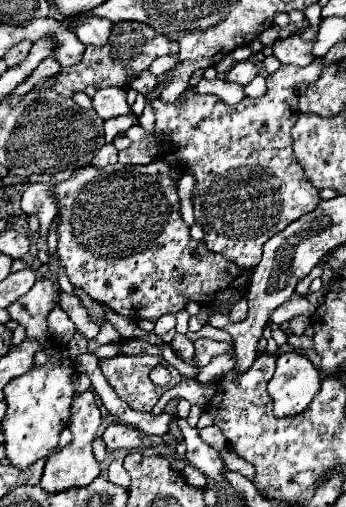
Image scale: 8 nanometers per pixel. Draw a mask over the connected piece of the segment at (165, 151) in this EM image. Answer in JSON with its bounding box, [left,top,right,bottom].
[153,56,323,266]

